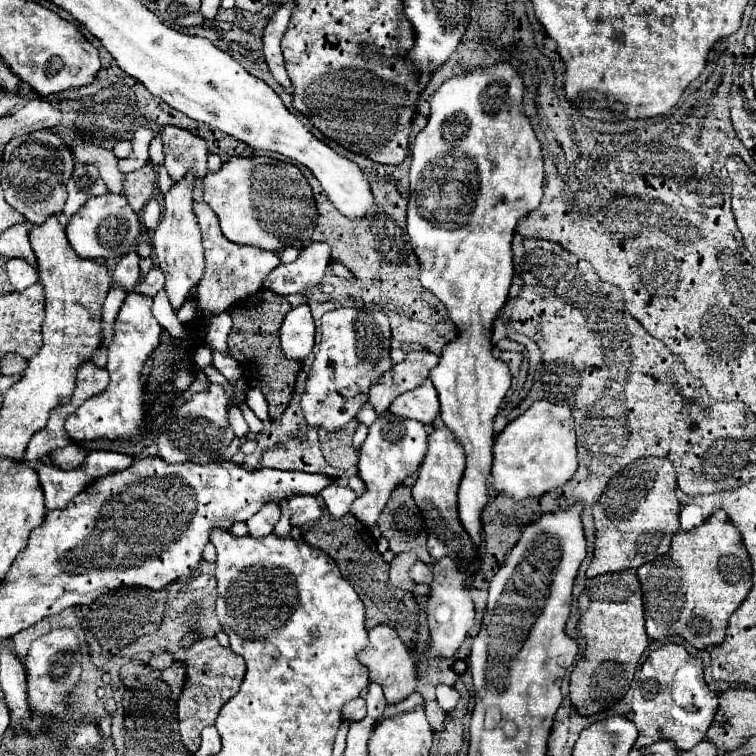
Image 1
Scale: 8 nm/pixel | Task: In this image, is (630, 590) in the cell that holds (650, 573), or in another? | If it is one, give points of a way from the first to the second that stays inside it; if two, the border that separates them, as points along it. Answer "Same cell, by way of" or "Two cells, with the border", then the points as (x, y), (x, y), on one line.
Two cells, with the border (637, 570), (637, 576), (643, 593), (645, 628), (649, 638)

